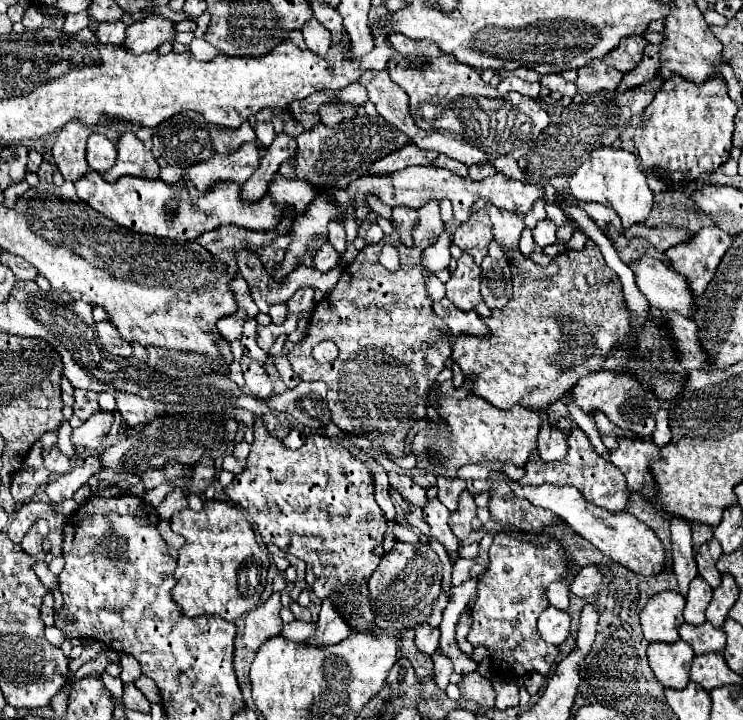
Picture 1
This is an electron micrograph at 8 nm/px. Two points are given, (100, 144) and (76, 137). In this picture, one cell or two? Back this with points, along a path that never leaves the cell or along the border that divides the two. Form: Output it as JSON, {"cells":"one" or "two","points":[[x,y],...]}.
{"cells":"two","points":[[90,169],[86,159],[87,140],[88,137],[92,135],[92,133],[97,132]]}

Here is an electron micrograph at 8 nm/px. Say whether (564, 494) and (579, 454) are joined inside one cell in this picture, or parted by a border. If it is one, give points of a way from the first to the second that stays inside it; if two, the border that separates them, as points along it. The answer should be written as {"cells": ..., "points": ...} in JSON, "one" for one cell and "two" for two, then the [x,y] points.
{"cells":"two","points":[[518,481],[523,486],[543,484],[574,485],[574,487],[577,487],[582,492],[586,501],[616,512]]}

